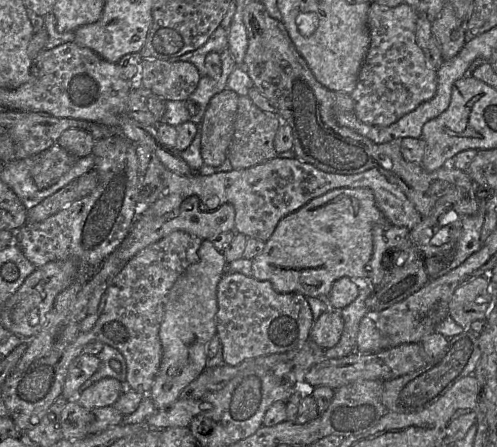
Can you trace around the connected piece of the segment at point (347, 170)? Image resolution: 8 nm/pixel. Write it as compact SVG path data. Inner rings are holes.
M247 1L243 12L243 22L247 31L248 47L240 68L247 72L253 86L277 108L282 124L291 127L295 159L331 174L354 175L375 168L390 183L401 189L422 217L428 216L431 212L440 212L439 221L448 218L451 228L453 228L452 222L456 219L452 214L443 216L445 213L453 209L455 211L453 213L456 213L453 215L464 217L479 211L479 204L473 197L472 179L465 171L444 165L433 172L427 172L421 165L404 159L399 141L376 144L350 128L339 126L336 115L341 112L354 112L353 99L343 92L329 90L317 81L305 59L296 50L283 23L272 18L261 2Z

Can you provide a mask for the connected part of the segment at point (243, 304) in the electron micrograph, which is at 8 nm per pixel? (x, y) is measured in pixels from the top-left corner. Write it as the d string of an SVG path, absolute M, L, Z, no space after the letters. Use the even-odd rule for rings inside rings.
M226 271L217 286L217 304L216 335L226 365L237 366L257 357L292 351L310 339L314 321L307 297L278 293L269 281Z

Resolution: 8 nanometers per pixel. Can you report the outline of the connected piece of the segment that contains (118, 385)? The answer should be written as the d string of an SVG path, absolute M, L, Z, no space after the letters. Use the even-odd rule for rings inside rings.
M102 378L76 396L77 403L91 411L96 408L113 406L127 389L126 383L115 378Z

